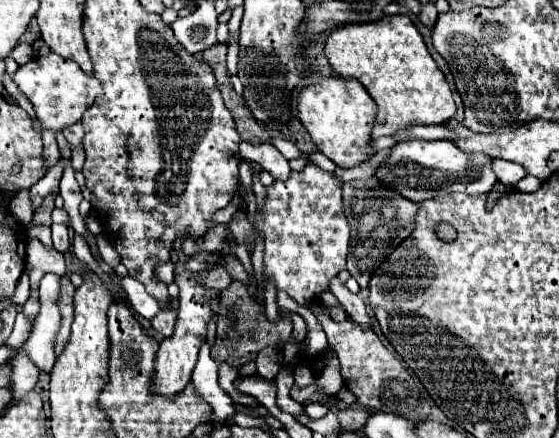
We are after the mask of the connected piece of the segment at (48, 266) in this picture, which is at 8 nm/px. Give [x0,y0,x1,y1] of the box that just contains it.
[26,238,66,290]

